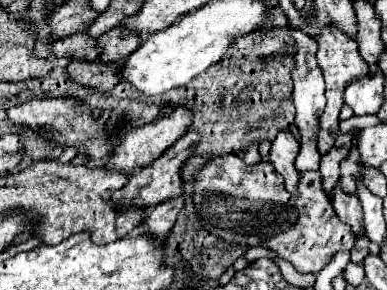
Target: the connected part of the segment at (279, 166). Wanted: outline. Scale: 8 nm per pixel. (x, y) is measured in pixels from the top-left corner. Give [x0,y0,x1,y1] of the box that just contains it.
[269,130,299,194]

